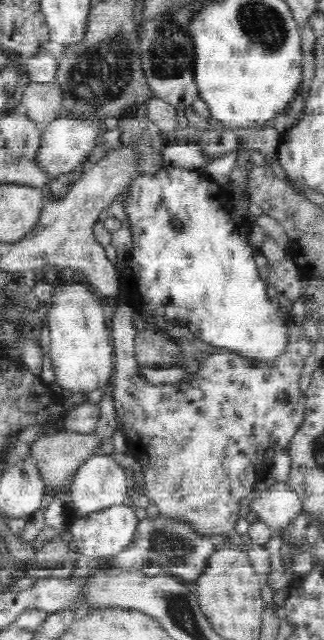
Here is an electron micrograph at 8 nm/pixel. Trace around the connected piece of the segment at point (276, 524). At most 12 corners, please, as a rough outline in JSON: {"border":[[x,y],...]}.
{"border":[[268,480],[249,505],[271,529],[301,513],[303,494]]}

